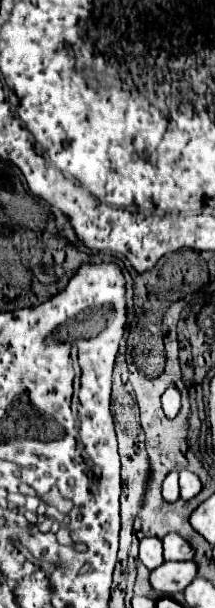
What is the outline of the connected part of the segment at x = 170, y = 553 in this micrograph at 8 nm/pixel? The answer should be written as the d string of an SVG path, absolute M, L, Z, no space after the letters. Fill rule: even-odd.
M169 533L163 539L163 549L165 549L165 561L187 561L193 559L195 555L195 549L177 533Z

